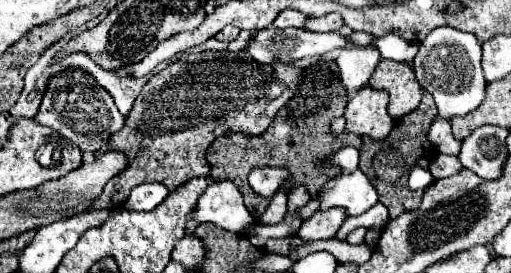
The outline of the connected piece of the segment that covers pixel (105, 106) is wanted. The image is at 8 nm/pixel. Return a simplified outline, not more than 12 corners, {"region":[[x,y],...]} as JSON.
{"region":[[81,70],[49,82],[35,120],[81,152],[111,150],[125,118]]}

